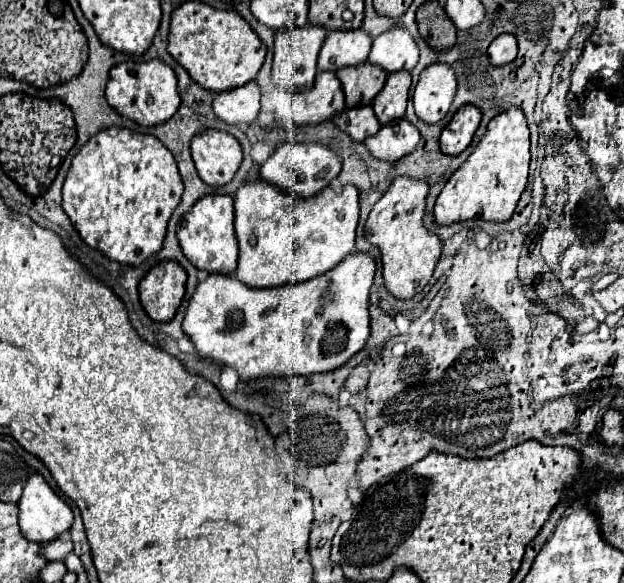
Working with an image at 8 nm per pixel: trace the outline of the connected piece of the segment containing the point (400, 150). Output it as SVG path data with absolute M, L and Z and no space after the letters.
M397 120L387 128L381 128L375 136L365 140L367 150L373 158L385 162L397 162L399 158L411 154L419 146L419 132L407 120Z

